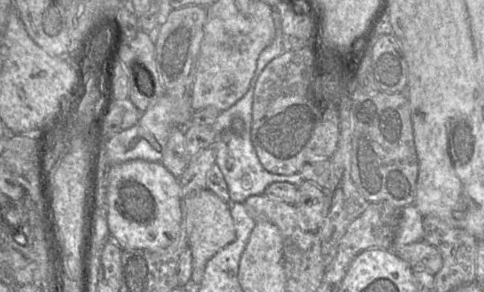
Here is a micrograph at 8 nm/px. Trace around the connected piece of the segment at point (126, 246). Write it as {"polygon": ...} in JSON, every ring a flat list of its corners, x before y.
{"polygon":[[132,160,113,165,106,183,108,229,123,250,163,250,175,241,183,218,182,185,161,162]]}

